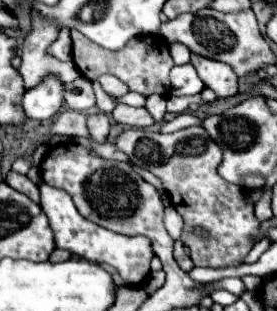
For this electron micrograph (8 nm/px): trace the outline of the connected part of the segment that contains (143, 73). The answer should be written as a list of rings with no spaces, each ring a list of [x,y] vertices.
[[[75,29],[71,31],[71,41],[73,41],[73,61],[77,69],[87,77],[87,79],[97,79],[103,73],[111,73],[117,79],[121,79],[129,91],[141,93],[143,97],[149,97],[151,93],[159,95],[169,95],[169,69],[173,67],[173,59],[169,55],[169,47],[165,41],[159,37],[137,37],[127,43],[125,49],[121,51],[109,51],[101,49],[87,37],[81,37]]]

